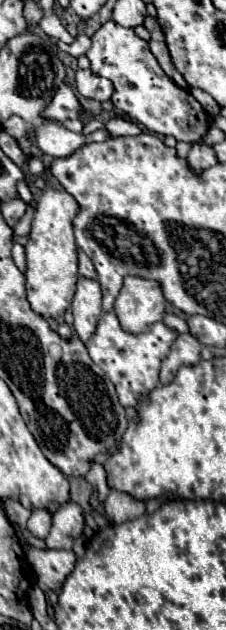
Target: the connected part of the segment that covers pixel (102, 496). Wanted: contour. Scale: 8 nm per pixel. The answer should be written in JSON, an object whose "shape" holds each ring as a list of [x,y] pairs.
{"shape":[[[94,463],[94,465],[91,465],[90,470],[85,475],[85,479],[96,488],[98,501],[103,503],[110,492],[104,465],[102,463]]]}

